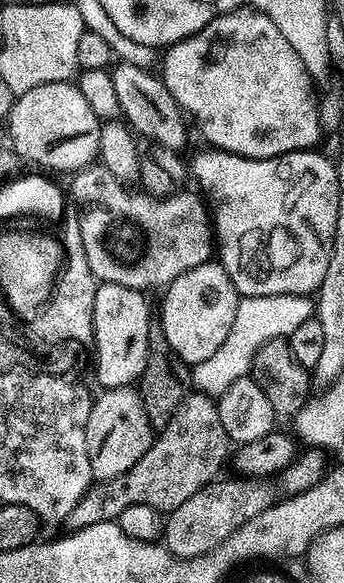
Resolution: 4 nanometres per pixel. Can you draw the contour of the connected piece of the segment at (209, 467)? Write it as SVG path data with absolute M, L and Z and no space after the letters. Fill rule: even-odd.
M200 392L186 393L179 408L175 408L175 416L171 416L169 423L154 437L143 460L139 460L135 468L127 468L123 476L94 481L83 500L71 508L71 516L67 516L63 524L64 529L72 532L91 528L91 524L116 522L124 510L131 508L131 504L147 504L147 508L162 512L173 511L214 481L222 473L221 465L224 462L226 465L230 454L231 443L227 432L223 432L216 401Z

